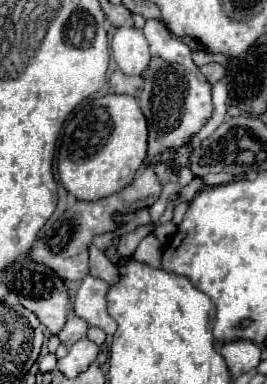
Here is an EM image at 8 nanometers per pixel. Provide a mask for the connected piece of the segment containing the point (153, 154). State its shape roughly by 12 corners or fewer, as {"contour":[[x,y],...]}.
{"contour":[[161,20],[139,104],[147,162],[211,118],[211,84]]}

